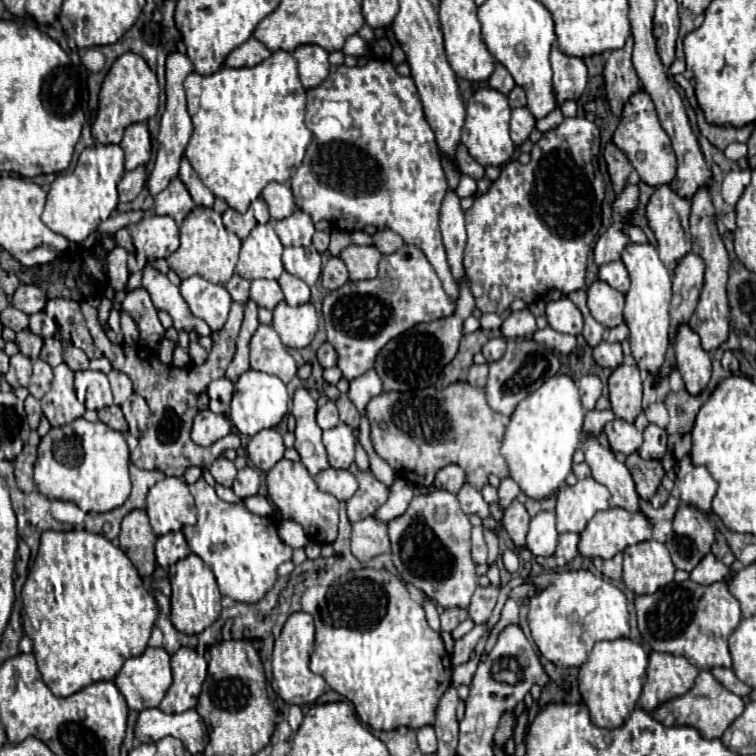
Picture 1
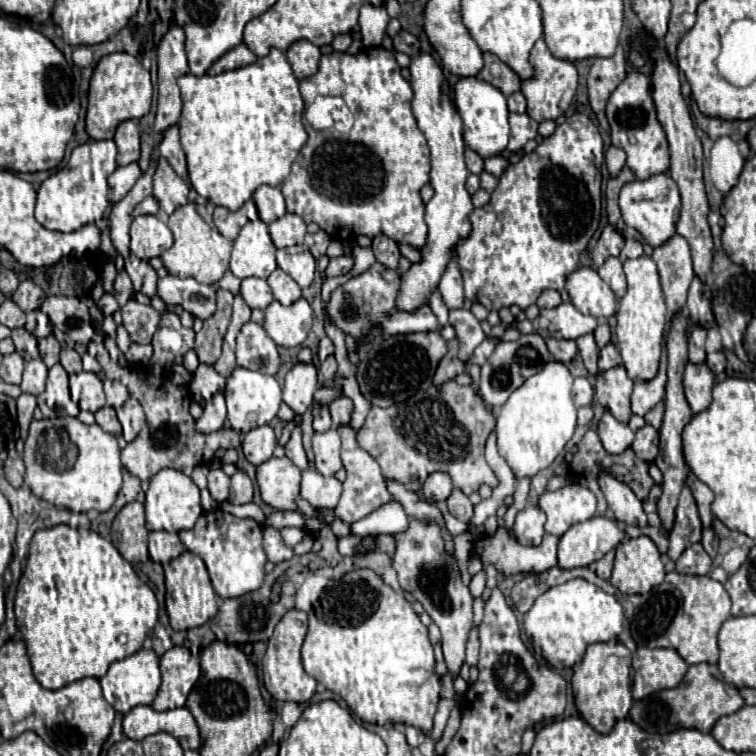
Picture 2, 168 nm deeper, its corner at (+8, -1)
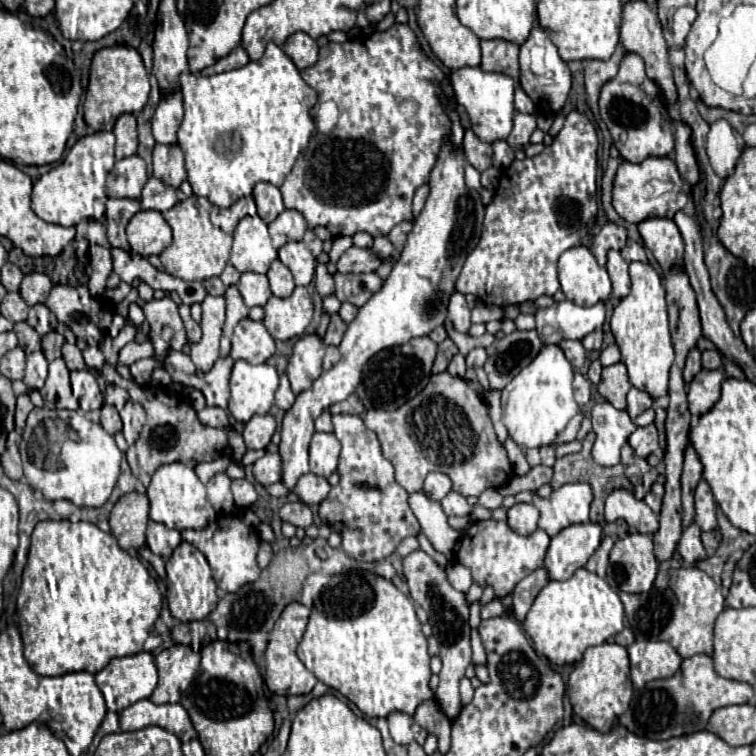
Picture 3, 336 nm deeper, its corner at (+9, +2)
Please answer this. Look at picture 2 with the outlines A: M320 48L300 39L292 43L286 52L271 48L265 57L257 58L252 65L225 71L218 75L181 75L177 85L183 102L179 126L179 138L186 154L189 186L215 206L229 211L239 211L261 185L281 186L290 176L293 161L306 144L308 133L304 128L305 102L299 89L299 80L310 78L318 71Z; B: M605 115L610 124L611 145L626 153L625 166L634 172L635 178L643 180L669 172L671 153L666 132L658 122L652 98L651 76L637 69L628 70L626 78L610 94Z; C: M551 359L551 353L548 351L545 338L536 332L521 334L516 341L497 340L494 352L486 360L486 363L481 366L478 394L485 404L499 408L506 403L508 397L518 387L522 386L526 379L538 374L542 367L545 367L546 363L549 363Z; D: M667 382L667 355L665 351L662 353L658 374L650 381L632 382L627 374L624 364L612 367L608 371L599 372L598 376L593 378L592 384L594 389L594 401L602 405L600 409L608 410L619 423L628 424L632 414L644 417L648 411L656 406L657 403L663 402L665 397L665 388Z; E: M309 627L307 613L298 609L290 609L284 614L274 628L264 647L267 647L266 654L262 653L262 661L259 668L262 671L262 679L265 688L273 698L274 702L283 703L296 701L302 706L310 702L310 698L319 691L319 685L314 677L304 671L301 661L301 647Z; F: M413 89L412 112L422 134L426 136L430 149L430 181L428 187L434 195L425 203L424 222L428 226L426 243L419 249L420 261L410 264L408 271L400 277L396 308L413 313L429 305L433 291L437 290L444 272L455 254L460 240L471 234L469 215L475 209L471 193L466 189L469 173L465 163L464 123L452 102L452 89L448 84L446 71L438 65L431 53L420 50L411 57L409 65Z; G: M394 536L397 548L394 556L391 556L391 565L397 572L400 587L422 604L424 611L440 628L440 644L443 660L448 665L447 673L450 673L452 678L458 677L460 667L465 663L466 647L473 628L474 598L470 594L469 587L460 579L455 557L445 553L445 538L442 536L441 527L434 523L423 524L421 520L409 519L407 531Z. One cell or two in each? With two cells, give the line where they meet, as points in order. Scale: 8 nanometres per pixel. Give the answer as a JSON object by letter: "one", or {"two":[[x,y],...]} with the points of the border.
{"A":{"two":[[285,52],[285,57],[293,74],[299,79]]},"B":"one","C":"one","D":{"two":[[633,382],[629,398],[630,409],[633,413]]},"E":"one","F":"one","G":"one"}

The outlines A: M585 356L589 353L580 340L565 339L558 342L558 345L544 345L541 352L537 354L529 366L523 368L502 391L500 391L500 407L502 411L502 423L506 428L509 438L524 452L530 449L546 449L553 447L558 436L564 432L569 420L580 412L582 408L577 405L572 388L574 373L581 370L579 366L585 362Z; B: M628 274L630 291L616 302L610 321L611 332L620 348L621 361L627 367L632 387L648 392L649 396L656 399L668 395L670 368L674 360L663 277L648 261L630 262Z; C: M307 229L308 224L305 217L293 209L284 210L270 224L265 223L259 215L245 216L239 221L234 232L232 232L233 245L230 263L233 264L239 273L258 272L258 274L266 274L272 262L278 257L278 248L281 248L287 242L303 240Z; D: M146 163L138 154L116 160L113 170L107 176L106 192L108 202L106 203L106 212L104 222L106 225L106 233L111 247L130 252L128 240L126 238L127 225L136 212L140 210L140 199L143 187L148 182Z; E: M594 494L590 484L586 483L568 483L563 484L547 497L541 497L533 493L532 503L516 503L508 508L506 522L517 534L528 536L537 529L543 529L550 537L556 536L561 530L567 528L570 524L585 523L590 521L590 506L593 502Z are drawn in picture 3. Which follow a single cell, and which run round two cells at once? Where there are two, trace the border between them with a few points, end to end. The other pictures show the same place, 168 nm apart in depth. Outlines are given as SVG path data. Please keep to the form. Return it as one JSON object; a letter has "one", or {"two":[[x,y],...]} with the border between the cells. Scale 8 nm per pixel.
{"A":{"two":[[558,345],[568,362],[576,370]]},"B":"one","C":{"two":[[268,224],[267,231],[271,243],[277,249]]},"D":{"two":[[108,199],[110,197],[130,197],[138,200]]},"E":{"two":[[532,502],[532,505],[539,512],[538,528]]}}

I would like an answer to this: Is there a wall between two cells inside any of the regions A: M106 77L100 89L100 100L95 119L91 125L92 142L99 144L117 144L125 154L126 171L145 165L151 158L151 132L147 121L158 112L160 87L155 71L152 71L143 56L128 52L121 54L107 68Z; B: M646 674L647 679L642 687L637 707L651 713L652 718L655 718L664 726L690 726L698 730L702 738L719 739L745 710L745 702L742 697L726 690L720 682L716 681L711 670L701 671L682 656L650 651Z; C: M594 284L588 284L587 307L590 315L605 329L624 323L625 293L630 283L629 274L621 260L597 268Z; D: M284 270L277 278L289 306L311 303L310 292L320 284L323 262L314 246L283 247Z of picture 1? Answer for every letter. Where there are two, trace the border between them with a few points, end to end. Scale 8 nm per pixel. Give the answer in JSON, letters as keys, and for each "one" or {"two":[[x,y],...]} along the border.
{"A":{"two":[[146,123],[143,121],[131,123],[123,131],[119,145]]},"B":{"two":[[701,671],[695,678],[693,685],[683,694],[664,701],[650,712]]},"C":{"two":[[595,278],[605,281],[624,294]]},"D":{"two":[[285,271],[299,277],[312,289]]}}

